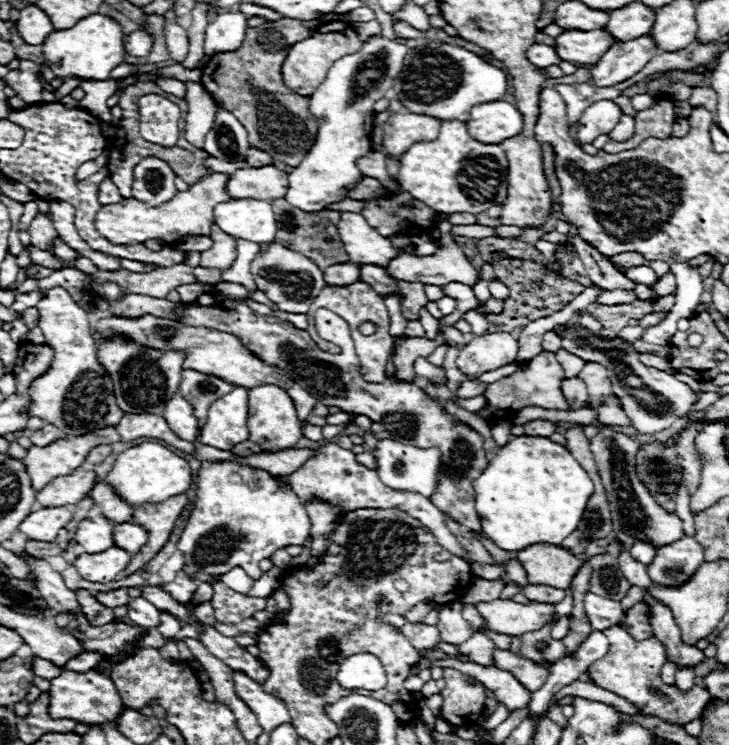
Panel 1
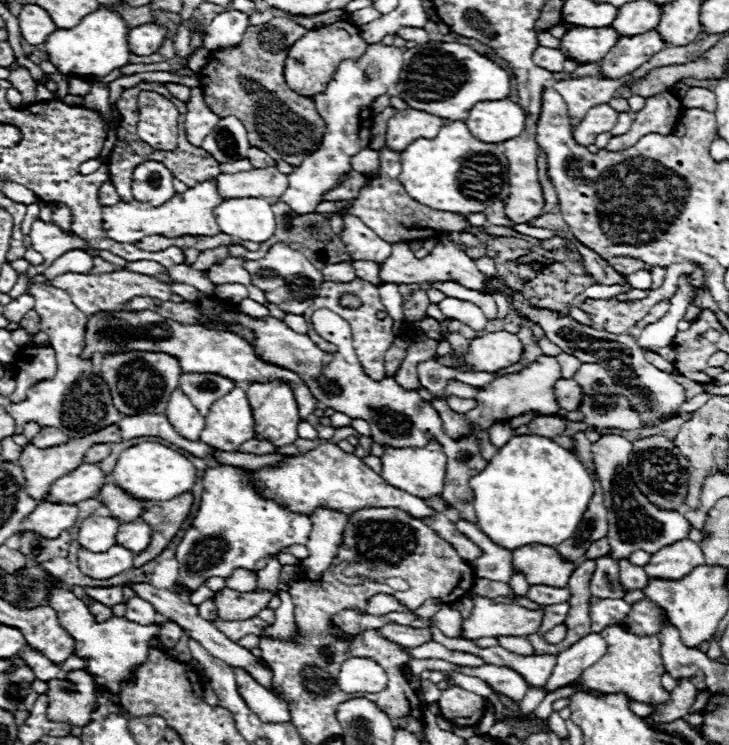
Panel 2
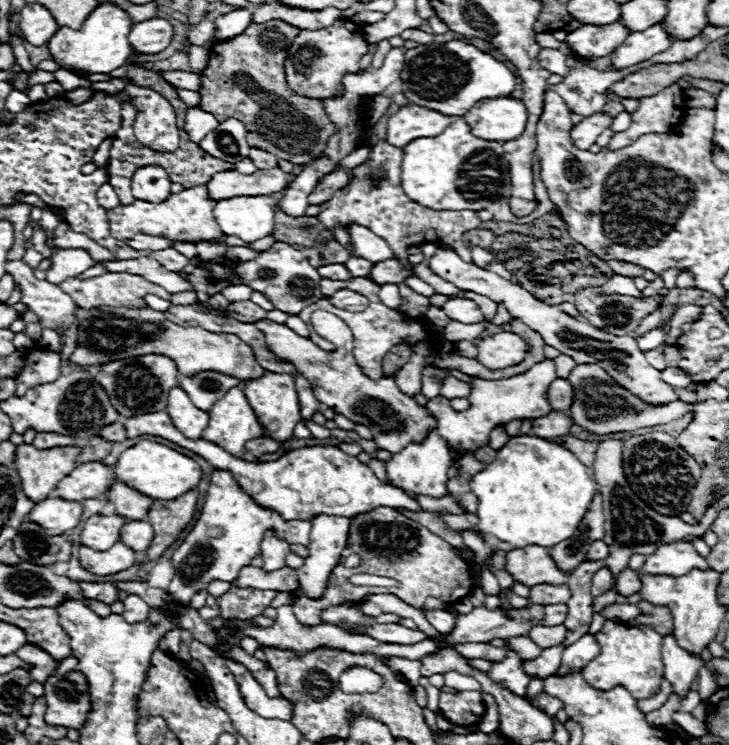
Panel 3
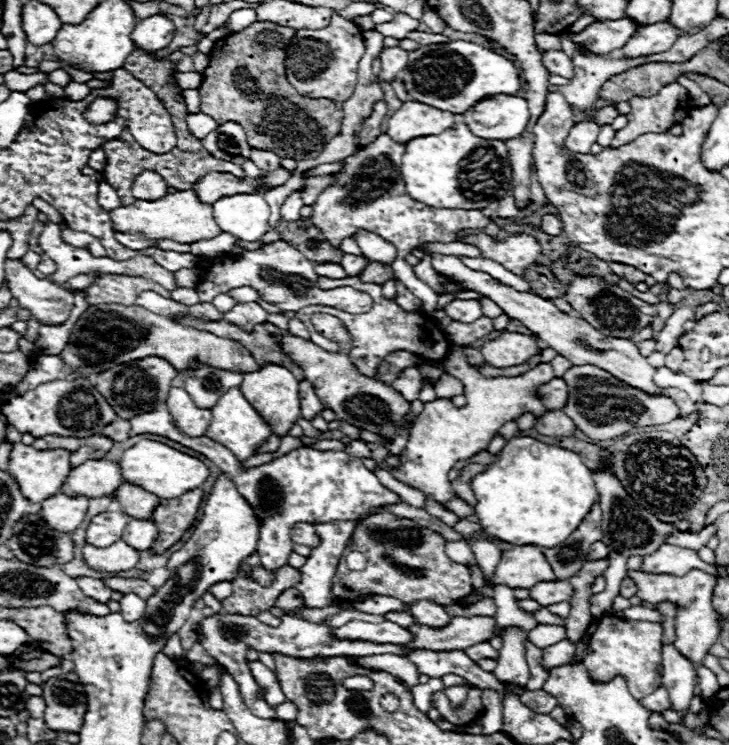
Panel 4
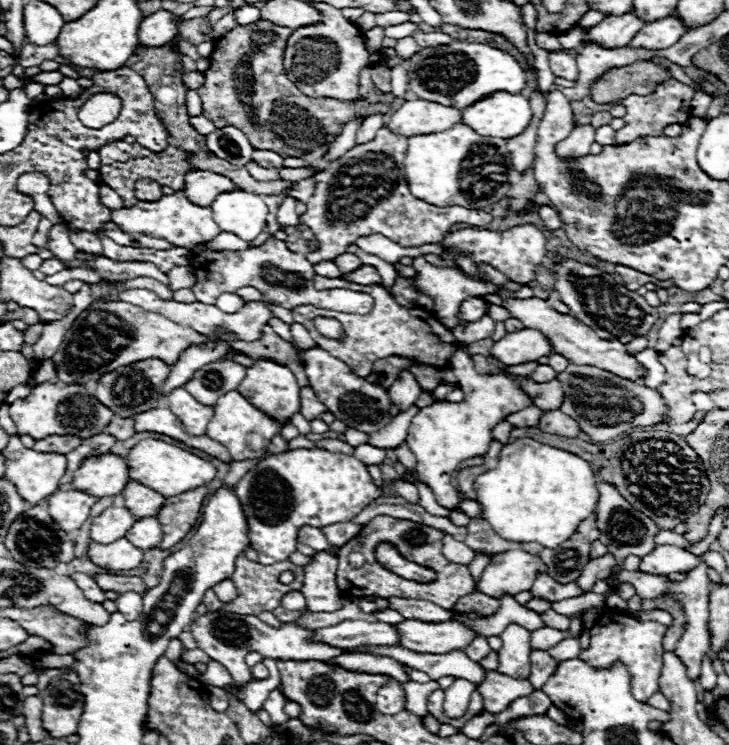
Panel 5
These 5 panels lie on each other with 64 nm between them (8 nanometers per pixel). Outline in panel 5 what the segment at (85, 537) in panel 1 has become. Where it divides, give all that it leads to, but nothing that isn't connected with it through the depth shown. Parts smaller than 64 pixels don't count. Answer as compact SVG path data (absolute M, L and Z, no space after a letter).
M106 508L92 520L90 538L98 544L110 544L128 532L128 526L136 522L136 516L128 508Z

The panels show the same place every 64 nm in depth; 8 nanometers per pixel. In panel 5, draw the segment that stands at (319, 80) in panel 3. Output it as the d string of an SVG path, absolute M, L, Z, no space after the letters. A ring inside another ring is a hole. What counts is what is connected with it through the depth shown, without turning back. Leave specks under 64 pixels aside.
M308 2L308 6L316 6L322 14L322 22L316 26L302 26L296 28L284 50L284 70L288 78L298 86L302 94L308 94L310 98L336 98L336 100L356 100L358 98L358 80L360 72L368 64L382 62L380 54L370 54L362 32L342 16L342 12L328 4L314 4ZM306 38L318 38L320 44L306 44Z

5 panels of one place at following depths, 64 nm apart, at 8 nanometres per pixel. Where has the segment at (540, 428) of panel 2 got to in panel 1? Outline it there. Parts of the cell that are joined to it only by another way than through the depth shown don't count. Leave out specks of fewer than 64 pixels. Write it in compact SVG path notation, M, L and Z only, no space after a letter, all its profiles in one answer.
M532 420L524 424L524 434L542 434L546 438L546 436L552 436L554 432L556 432L556 424L548 420Z

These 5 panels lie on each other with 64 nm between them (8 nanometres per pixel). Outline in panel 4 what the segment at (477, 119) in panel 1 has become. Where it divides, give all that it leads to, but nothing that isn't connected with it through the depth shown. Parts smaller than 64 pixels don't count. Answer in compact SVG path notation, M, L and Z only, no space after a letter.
M496 94L476 102L462 114L464 124L488 140L510 140L526 130L530 120L528 102L520 96Z

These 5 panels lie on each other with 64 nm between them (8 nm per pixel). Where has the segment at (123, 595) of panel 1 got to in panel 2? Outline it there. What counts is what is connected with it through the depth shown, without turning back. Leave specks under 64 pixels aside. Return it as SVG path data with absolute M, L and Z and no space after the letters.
M84 586L84 592L86 592L92 600L102 602L104 606L110 606L110 608L112 608L114 604L124 602L124 598L122 598L122 586L106 586L106 588L102 588L102 586L96 586L96 588Z

